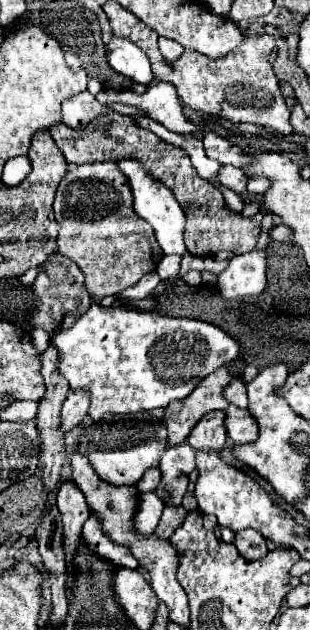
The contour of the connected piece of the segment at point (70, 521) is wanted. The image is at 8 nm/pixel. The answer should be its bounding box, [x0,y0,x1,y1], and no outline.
[58,482,90,562]

